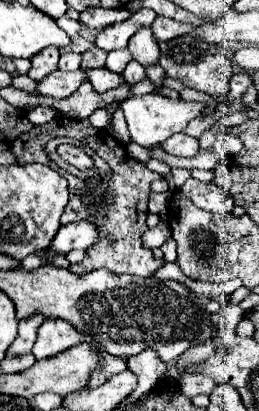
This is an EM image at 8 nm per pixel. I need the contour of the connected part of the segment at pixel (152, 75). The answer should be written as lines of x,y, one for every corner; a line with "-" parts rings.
160,64
148,66
148,68
146,68
146,74
148,74
148,80
152,80
152,82
156,84
156,90
162,90
162,88
164,88
164,78
166,78
166,72
160,68

